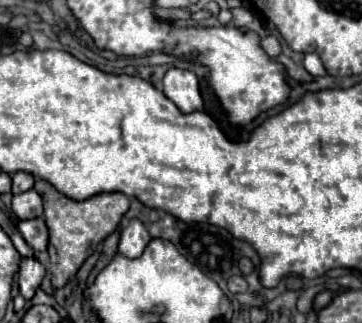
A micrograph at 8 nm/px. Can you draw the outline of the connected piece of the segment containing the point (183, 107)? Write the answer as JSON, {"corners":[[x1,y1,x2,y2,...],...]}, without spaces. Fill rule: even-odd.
{"corners":[[170,68,164,74,162,84,164,84,162,92,178,106,178,110,182,114,202,110,200,86,198,86,198,78,196,78,196,74,192,70]]}

